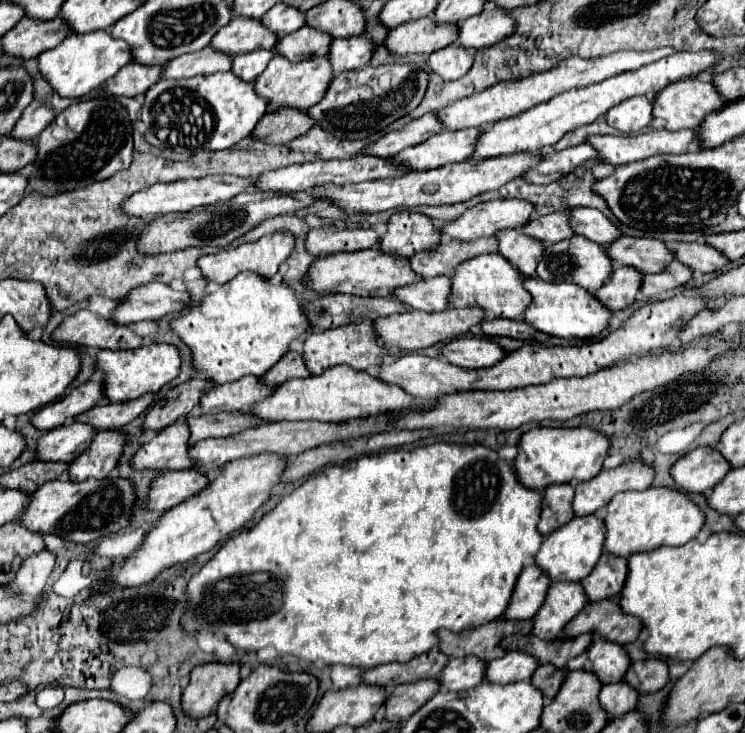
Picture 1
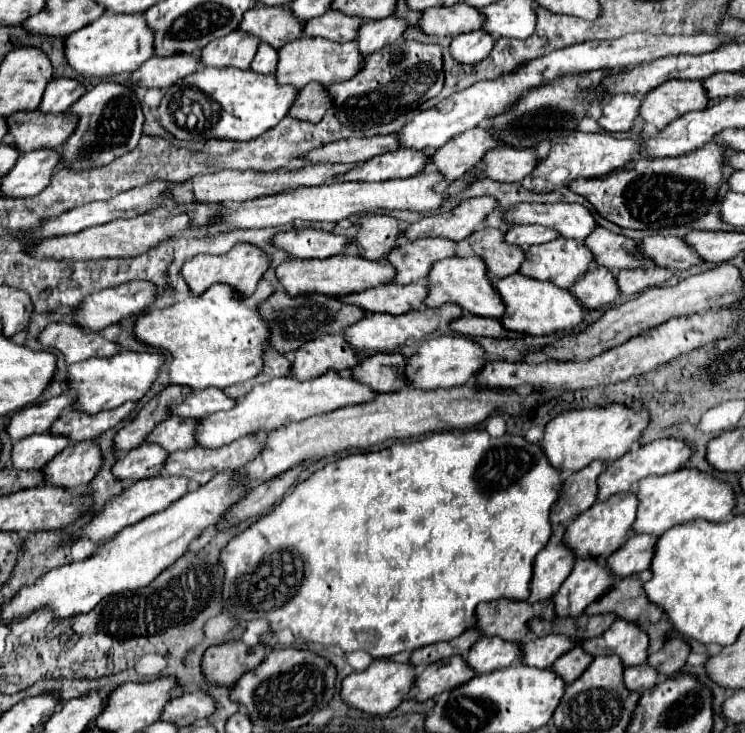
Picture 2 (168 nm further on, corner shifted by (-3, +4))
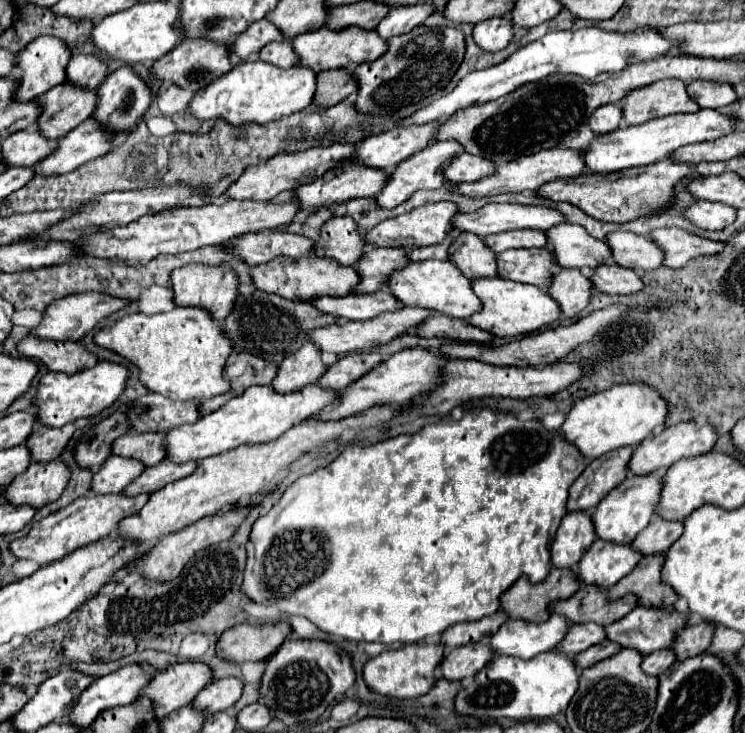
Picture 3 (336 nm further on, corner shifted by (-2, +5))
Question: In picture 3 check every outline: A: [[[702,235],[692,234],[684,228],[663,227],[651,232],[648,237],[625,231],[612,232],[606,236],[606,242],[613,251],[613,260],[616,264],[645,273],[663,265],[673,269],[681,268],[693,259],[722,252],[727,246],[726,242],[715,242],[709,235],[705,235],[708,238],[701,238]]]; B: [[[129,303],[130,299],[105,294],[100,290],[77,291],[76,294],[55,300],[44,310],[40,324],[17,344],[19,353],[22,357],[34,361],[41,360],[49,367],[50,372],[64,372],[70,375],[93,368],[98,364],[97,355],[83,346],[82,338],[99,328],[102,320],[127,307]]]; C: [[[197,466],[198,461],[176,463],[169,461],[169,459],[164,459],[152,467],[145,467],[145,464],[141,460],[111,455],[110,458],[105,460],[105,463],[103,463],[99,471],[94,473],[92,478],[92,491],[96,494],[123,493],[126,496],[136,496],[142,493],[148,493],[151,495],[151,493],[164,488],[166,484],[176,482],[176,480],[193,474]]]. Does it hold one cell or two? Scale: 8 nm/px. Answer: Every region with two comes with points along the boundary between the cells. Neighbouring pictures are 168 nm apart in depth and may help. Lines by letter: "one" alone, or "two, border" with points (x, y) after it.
A: two, border (647, 237), (652, 239), (664, 252), (664, 264)
B: two, border (31, 333), (45, 339), (81, 341)
C: two, border (145, 467), (134, 479), (122, 492)

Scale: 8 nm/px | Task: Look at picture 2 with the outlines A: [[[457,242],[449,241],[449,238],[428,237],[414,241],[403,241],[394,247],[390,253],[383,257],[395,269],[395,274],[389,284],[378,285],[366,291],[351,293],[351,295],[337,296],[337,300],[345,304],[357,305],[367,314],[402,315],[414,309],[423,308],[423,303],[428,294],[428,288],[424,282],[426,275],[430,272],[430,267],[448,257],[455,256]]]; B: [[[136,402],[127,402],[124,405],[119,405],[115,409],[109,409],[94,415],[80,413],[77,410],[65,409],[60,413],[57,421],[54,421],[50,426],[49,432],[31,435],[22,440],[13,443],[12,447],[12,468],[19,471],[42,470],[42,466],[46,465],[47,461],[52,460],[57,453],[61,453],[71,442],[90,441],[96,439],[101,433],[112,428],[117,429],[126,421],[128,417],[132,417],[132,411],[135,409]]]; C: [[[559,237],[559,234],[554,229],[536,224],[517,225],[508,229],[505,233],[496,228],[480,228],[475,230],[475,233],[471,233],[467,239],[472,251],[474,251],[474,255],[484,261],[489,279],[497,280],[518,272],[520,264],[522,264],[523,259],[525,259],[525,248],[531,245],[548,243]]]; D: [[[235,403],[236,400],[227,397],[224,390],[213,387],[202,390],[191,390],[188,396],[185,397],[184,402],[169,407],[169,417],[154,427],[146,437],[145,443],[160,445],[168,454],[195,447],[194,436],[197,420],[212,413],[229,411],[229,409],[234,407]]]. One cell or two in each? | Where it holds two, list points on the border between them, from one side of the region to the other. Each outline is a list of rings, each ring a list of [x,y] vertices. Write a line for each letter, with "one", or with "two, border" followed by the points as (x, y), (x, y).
A: two, border (423, 281), (409, 282), (407, 284), (389, 284)
B: two, border (49, 432), (64, 436), (70, 442)
C: two, border (504, 233), (503, 238), (508, 243), (524, 248)
D: two, border (169, 416), (175, 415), (196, 420)

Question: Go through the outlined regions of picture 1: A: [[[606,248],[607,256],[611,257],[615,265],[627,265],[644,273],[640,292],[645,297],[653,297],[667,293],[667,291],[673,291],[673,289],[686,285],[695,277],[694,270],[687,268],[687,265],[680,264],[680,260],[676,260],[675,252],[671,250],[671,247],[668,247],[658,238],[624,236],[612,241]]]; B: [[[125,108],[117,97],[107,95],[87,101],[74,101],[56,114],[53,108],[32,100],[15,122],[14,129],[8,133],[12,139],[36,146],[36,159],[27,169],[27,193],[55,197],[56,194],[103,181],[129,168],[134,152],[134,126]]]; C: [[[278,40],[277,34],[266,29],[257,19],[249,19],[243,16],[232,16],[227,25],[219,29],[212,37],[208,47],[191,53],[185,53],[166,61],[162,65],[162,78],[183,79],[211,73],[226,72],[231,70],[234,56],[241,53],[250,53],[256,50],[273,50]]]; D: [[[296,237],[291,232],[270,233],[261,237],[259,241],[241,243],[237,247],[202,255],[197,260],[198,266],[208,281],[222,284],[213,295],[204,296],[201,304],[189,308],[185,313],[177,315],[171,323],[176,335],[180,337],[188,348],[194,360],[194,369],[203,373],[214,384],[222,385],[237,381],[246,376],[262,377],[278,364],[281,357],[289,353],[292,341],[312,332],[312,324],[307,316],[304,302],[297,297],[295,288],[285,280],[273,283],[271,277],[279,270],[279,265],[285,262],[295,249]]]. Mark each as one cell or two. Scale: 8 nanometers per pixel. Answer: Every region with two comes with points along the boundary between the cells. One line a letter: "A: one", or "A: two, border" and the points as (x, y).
A: two, border (675, 260), (658, 272), (644, 274)
B: two, border (56, 114), (37, 136), (34, 143)
C: two, border (208, 46), (218, 52), (233, 56)
D: two, border (270, 278), (254, 271), (242, 270), (222, 284)

